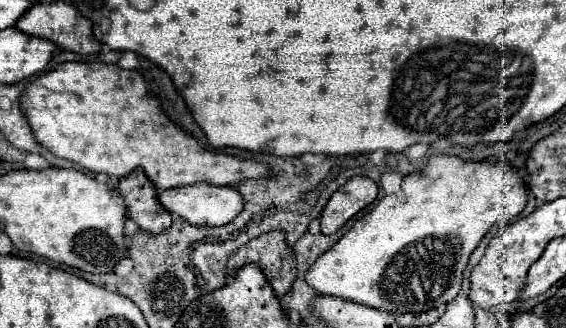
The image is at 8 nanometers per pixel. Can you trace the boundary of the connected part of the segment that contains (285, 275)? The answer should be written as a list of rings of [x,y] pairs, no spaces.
[[[268,231],[232,253],[228,261],[228,275],[236,273],[248,263],[260,265],[276,297],[284,297],[290,291],[298,273],[296,257],[292,247],[288,247],[286,243],[284,231]]]

